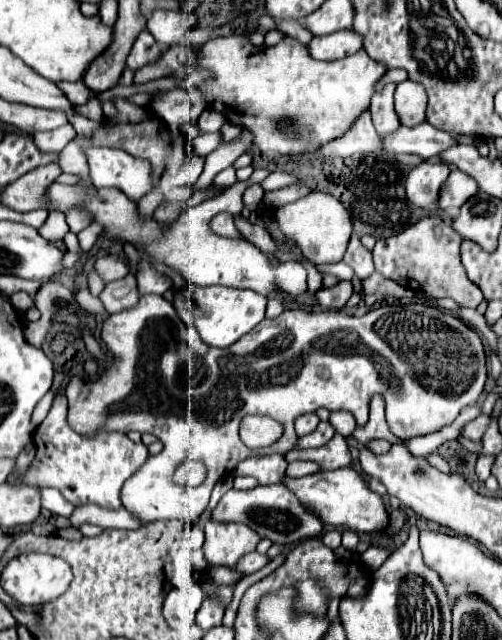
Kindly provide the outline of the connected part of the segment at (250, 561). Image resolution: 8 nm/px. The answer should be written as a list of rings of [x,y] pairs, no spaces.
[[[251,551],[251,555],[243,555],[243,559],[239,559],[237,571],[245,573],[245,575],[251,575],[251,573],[263,569],[267,563],[269,563],[269,559],[265,555],[261,555],[257,551]]]

